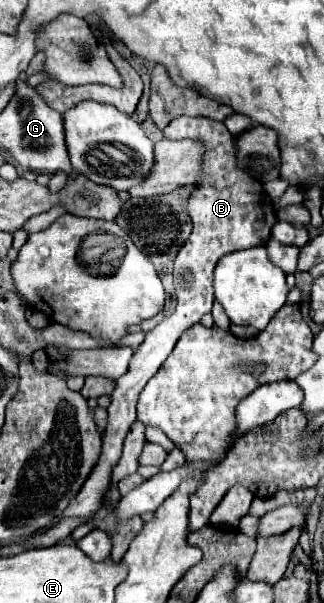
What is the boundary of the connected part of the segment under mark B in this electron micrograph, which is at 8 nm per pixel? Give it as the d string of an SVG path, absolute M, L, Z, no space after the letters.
M178 117L174 119L164 131L166 139L196 139L204 145L204 159L202 159L202 173L196 181L196 187L192 195L188 197L188 213L192 219L192 233L184 241L182 249L178 251L174 259L174 285L176 285L176 297L178 305L176 311L166 317L160 325L156 325L150 333L146 333L144 341L136 347L134 357L130 359L128 371L116 379L114 393L110 395L110 407L108 407L108 427L104 431L104 443L102 443L102 455L98 465L92 469L90 477L82 485L80 493L70 501L62 517L86 517L92 519L98 511L100 499L108 487L108 479L112 473L112 467L118 463L122 455L122 443L126 433L130 431L130 425L136 421L136 401L144 385L158 373L166 357L172 353L174 345L178 343L180 335L194 323L200 321L204 313L212 311L214 303L214 267L222 255L250 249L250 247L262 247L268 243L272 227L278 223L274 203L270 197L266 197L266 191L262 183L254 181L248 173L242 173L242 169L236 167L234 159L234 137L224 127L224 123L210 121L206 117Z

